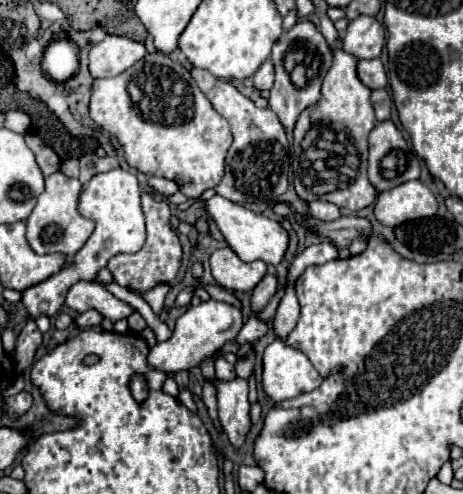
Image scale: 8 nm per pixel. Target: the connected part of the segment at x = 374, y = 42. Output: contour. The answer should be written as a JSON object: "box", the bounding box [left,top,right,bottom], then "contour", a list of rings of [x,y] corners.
{"box":[342,16,386,60],"contour":[[[358,16],[348,24],[342,48],[348,54],[356,56],[358,60],[364,60],[364,58],[378,58],[384,42],[386,42],[384,26],[372,16]]]}

